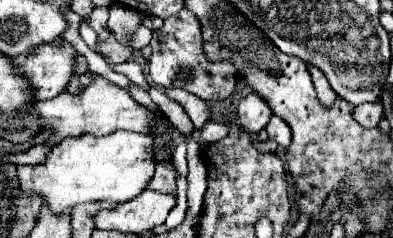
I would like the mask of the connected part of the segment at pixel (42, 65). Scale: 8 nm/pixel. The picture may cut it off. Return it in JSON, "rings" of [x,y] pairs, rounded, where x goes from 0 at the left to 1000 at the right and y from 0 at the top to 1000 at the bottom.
{"rings":[[[107,185],[92,202],[92,218],[66,235],[56,294],[76,336],[97,420],[127,420],[168,378],[188,311],[188,244],[193,210],[178,185]]]}

